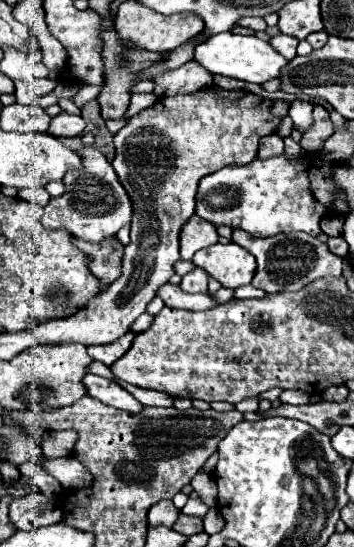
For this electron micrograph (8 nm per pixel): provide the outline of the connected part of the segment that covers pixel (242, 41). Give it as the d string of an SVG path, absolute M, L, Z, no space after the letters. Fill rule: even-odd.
M230 31L216 33L208 37L204 43L200 43L194 49L194 61L200 63L212 75L224 75L224 77L232 77L232 79L240 79L248 83L258 83L258 85L280 77L280 69L288 63L282 55L278 55L270 47L268 41L262 41L254 35L238 35Z

